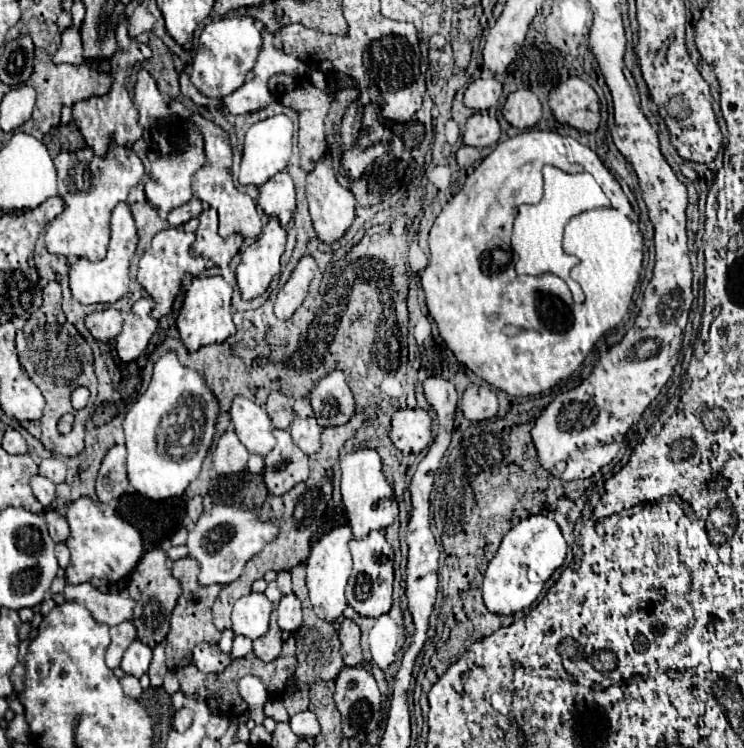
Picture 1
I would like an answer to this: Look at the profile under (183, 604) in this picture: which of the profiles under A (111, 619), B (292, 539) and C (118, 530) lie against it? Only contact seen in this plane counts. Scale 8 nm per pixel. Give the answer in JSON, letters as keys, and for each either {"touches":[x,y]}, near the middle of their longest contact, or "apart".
{"A":"apart","B":{"touches":[211,611]},"C":"apart"}

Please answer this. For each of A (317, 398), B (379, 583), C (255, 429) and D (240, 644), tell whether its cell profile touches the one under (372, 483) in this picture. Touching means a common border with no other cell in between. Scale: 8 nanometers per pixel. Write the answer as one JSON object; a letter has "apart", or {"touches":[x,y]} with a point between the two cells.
{"A":"apart","B":{"touches":[367,533]},"C":"apart","D":"apart"}

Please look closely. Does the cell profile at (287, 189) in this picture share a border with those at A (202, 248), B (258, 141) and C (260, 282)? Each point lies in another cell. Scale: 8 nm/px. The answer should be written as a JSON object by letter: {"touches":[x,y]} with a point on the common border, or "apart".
{"A":"apart","B":{"touches":[272,176]},"C":{"touches":[277,220]}}

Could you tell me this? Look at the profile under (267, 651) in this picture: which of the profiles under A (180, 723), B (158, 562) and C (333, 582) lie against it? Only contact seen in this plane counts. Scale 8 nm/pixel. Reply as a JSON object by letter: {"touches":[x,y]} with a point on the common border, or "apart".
{"A":"apart","B":"apart","C":"apart"}

